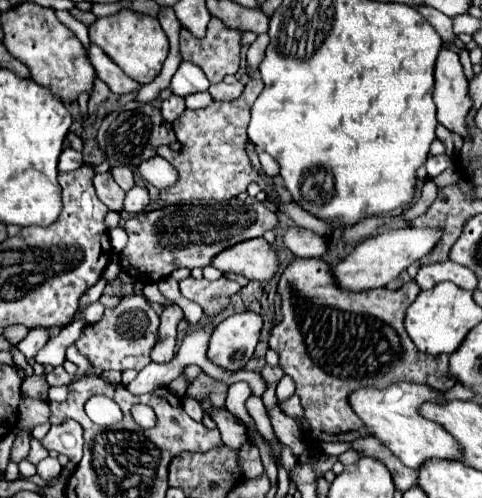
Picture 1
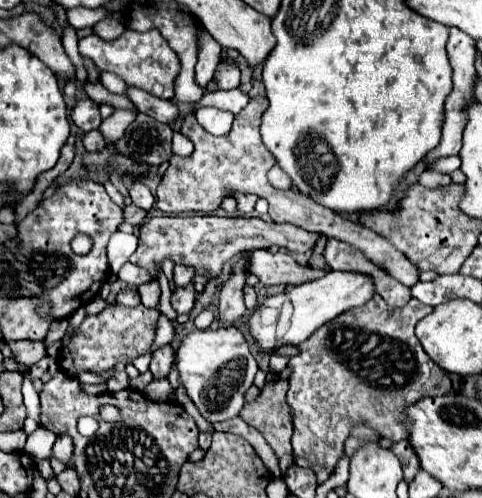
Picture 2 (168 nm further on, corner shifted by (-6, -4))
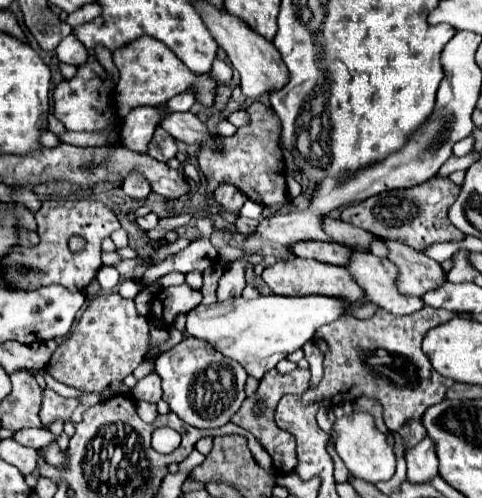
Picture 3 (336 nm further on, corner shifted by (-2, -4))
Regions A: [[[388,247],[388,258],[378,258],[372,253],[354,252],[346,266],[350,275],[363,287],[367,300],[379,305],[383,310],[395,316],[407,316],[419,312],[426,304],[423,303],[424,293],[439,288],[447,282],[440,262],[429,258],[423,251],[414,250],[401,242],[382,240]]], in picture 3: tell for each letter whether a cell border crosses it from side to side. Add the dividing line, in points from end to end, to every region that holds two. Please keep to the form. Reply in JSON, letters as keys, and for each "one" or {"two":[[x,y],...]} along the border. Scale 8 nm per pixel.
{"A":{"two":[[387,258],[397,268],[396,285],[398,288],[407,295],[421,297]]}}

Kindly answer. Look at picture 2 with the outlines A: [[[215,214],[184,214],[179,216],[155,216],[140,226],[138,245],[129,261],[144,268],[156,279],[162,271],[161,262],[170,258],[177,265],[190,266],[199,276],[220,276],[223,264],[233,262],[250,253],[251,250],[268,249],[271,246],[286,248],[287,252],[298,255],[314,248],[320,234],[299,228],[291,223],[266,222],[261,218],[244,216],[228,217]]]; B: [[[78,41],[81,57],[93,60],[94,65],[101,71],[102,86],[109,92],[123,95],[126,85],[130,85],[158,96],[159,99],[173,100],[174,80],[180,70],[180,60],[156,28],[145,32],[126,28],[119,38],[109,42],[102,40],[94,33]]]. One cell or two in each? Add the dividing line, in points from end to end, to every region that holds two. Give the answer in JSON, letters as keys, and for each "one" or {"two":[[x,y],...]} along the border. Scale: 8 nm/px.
{"A":"one","B":{"two":[[101,72],[106,70],[116,73],[126,84]]}}

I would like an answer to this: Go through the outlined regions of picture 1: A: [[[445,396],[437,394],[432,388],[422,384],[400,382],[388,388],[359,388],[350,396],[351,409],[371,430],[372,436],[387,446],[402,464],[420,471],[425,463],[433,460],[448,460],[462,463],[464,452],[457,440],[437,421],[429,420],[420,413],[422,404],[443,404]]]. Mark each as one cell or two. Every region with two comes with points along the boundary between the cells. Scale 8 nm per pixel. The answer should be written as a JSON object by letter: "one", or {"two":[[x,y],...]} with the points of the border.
{"A":"one"}

